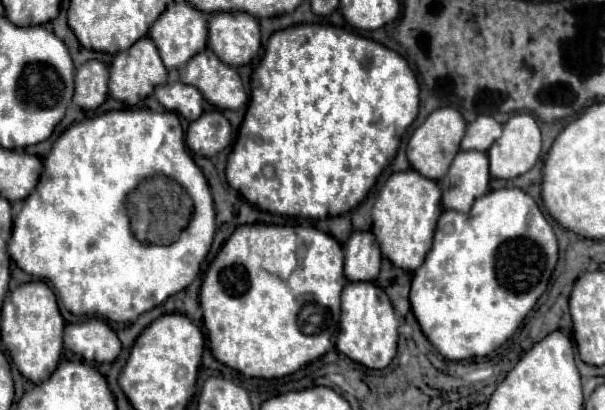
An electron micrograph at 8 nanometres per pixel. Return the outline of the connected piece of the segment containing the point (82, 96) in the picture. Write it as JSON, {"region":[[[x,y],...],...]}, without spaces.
{"region":[[[88,60],[76,72],[74,104],[82,110],[96,110],[108,98],[108,68],[100,60]]]}

